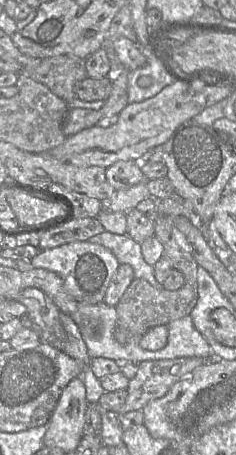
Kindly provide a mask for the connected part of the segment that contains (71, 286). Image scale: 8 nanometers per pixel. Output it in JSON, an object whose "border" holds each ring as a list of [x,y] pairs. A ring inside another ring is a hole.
{"border":[[[77,241],[41,250],[31,260],[19,260],[16,268],[20,271],[43,268],[55,272],[63,279],[65,291],[70,296],[79,303],[93,305],[104,302],[106,291],[119,265],[114,254],[104,246],[90,241]]]}

